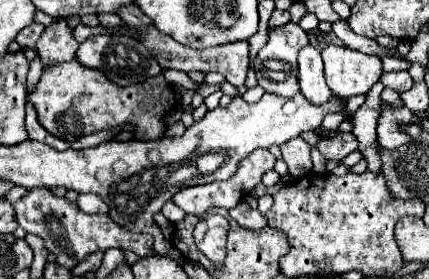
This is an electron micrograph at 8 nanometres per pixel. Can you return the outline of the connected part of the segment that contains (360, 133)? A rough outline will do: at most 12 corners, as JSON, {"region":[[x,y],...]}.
{"region":[[378,81],[352,117],[352,133],[368,169],[382,175],[376,149],[382,89]]}

